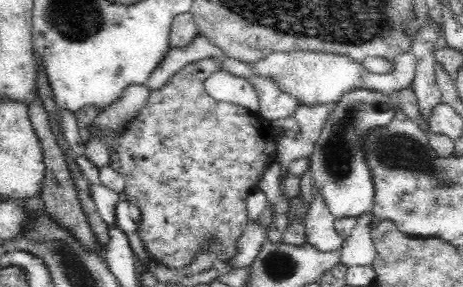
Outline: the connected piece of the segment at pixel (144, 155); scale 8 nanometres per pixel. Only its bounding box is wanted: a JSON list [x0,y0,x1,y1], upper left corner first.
[87,57,276,268]

